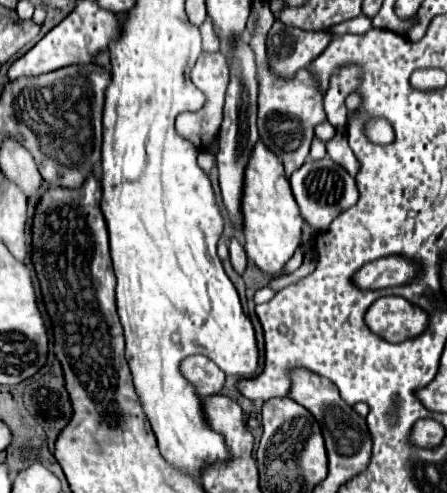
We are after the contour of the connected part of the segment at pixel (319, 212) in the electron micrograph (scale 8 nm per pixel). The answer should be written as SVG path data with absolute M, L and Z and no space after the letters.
M324 156L322 160L308 158L302 164L302 168L292 172L290 186L292 186L292 194L298 202L304 222L314 232L324 232L330 226L330 222L342 212L342 208L352 208L358 200L358 188L356 188L354 178L344 168L340 168L334 160L330 160L328 156Z

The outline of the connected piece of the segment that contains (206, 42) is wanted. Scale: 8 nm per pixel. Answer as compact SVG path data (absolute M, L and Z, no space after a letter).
M206 18L202 22L200 32L202 32L202 50L204 52L216 52L216 50L220 50L220 40L218 40L218 34L214 34L214 26L210 24L210 18Z

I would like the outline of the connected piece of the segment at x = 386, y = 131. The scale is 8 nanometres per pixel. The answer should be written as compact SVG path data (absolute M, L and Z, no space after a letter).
M370 120L370 124L366 124L366 138L374 144L390 144L394 140L394 130L388 120Z

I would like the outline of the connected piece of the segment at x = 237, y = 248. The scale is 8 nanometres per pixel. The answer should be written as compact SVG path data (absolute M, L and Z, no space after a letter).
M232 238L232 246L230 248L232 248L232 266L242 276L244 270L246 270L246 262L248 262L246 252L244 252L244 246L236 238Z

